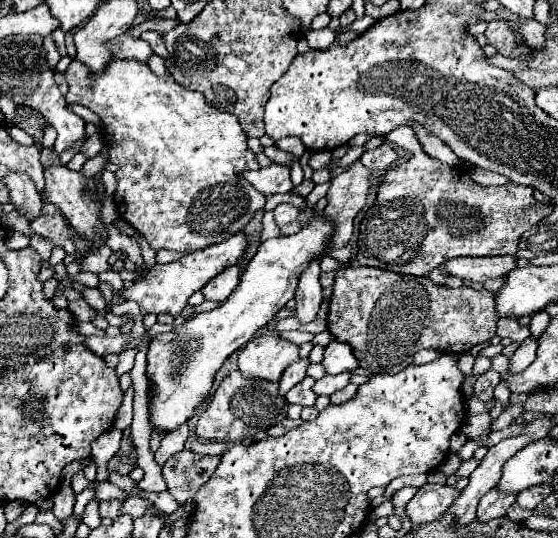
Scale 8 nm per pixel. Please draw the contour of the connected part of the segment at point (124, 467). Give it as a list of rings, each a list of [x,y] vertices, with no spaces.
[[[131,451],[131,453],[127,455],[127,459],[121,459],[119,455],[115,455],[115,457],[107,463],[107,473],[129,475],[135,467],[137,467],[137,451]]]

